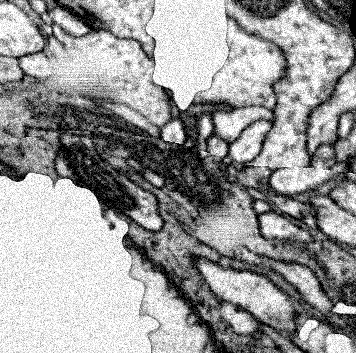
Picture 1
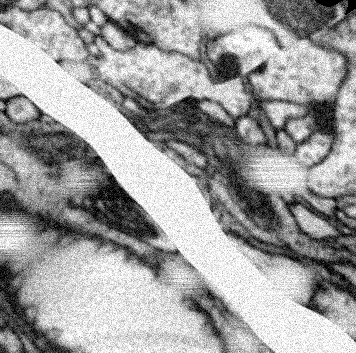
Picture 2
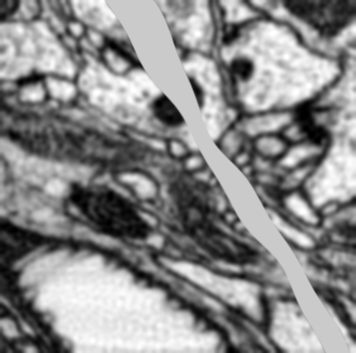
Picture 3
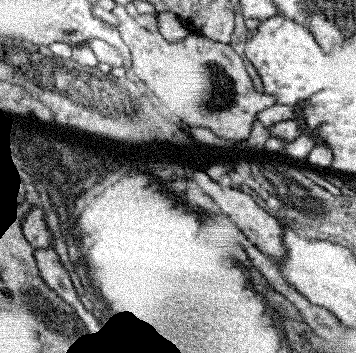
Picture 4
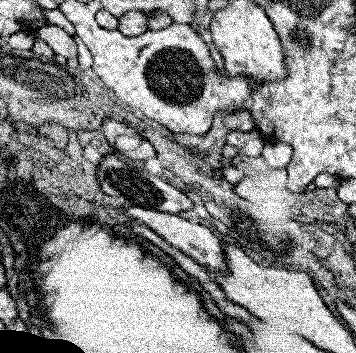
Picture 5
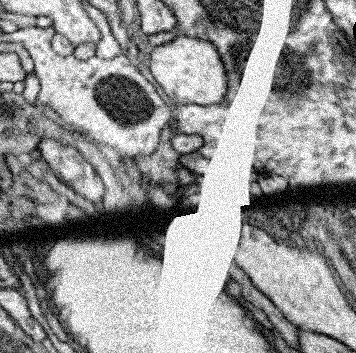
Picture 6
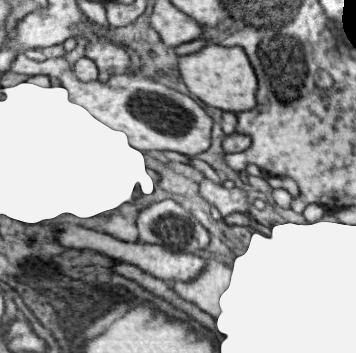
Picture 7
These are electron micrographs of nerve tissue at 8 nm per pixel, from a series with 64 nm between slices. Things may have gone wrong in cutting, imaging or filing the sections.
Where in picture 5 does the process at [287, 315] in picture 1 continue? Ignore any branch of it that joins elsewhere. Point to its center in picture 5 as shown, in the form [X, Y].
[191, 238]

